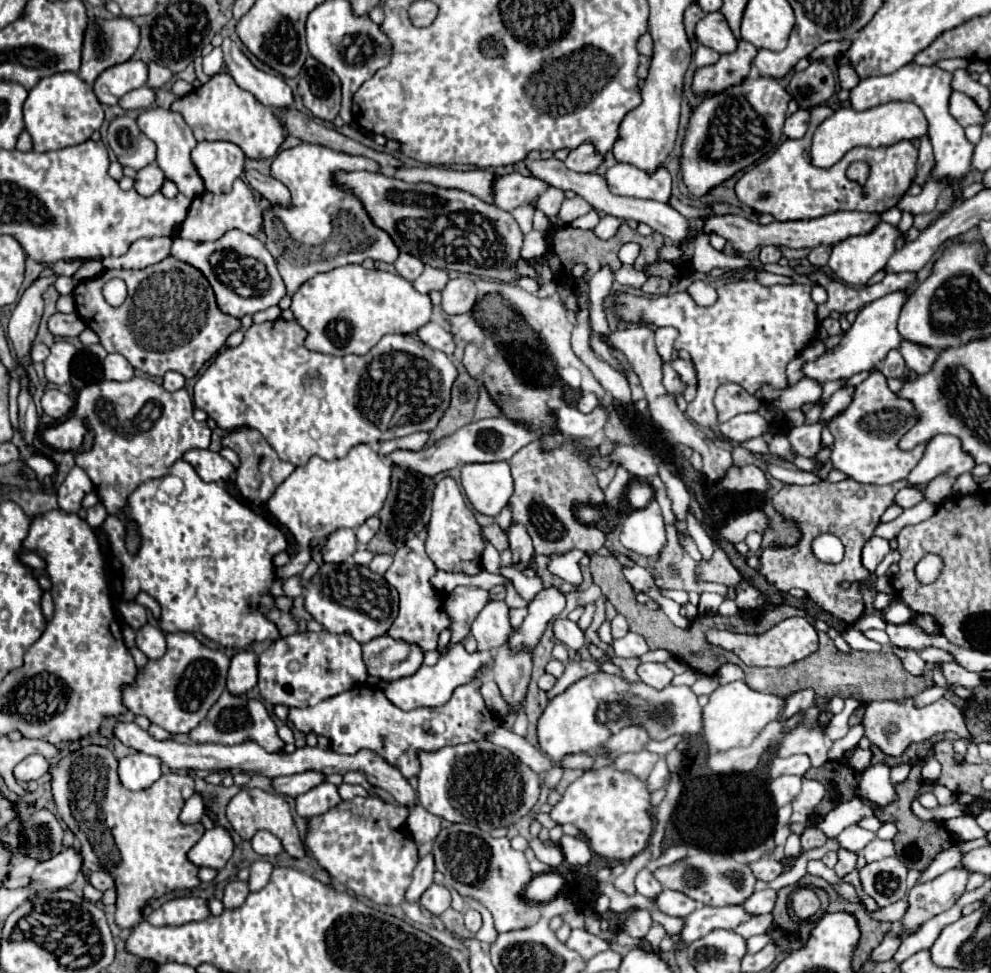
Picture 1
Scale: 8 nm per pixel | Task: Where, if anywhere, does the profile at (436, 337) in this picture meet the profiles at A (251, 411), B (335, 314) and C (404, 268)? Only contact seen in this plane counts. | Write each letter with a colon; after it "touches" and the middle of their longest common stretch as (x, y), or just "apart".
A: touches (431, 347)
B: touches (424, 325)
C: apart

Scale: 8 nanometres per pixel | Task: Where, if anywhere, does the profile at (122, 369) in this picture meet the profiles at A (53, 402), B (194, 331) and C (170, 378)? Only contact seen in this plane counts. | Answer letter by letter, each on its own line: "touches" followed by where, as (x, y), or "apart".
A: apart
B: touches (126, 359)
C: apart

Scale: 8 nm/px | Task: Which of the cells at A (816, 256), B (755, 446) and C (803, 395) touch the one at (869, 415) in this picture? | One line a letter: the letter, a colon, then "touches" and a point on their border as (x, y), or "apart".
A: apart
B: apart
C: apart

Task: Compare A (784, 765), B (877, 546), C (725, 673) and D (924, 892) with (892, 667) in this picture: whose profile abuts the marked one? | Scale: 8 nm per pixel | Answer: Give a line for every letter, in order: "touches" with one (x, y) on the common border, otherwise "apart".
A: apart
B: apart
C: touches (744, 672)
D: apart

